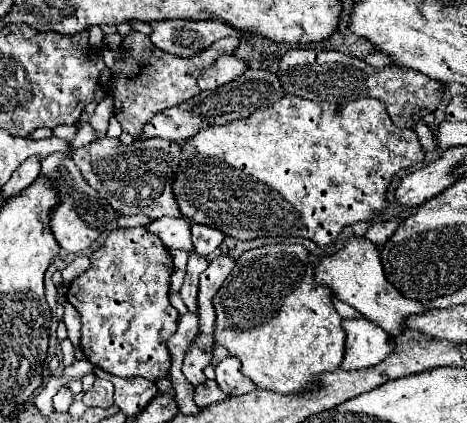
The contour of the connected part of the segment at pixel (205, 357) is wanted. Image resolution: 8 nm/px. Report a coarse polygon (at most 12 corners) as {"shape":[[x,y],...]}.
{"shape":[[191,343],[185,351],[183,375],[193,387],[205,381],[203,369],[213,353]]}

